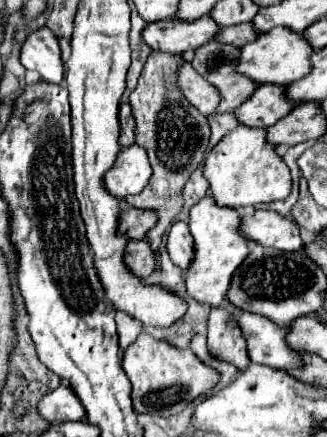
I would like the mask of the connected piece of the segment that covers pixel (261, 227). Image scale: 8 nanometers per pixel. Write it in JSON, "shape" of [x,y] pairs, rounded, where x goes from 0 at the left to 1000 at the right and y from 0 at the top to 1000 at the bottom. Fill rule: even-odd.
{"shape":[[[792,476],[774,485],[774,494],[743,494],[737,531],[761,549],[780,549],[804,563],[835,563],[872,577],[927,572],[933,563],[908,508],[835,481]]]}

